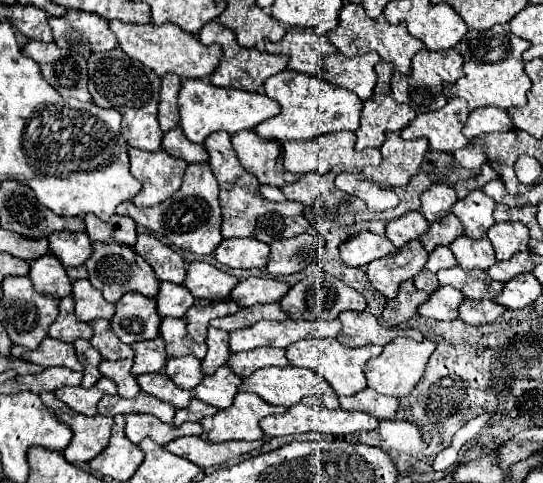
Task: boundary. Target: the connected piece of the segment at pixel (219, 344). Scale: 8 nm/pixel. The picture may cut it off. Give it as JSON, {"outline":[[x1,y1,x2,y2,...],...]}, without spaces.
{"outline":[[208,327,206,345,208,345,208,353,206,353,206,359,202,361,202,371,204,371,206,375,214,375,214,371,216,371,218,367,222,367,222,365,228,363,228,357,230,357,228,333,222,331,222,329]]}

